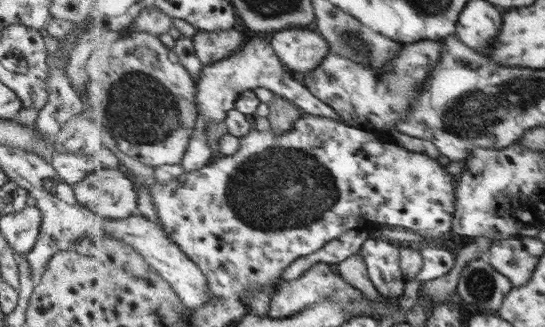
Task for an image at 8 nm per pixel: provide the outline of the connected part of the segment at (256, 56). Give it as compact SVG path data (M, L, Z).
M269 37L267 40L264 38L249 39L244 43L244 47L231 57L210 66L204 66L197 82L196 104L199 116L204 116L207 124L225 121L230 111L235 109L240 94L245 91L254 91L256 88L268 88L271 92L276 93L278 97L283 97L292 102L304 114L326 117L347 124L334 111L334 108L314 96L309 88L303 85L301 80L298 80L295 74L286 68L276 54L270 39L272 38Z

